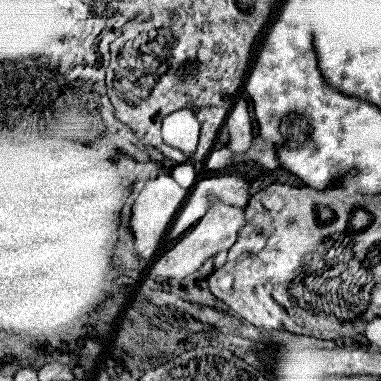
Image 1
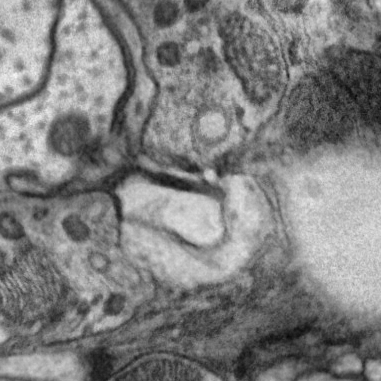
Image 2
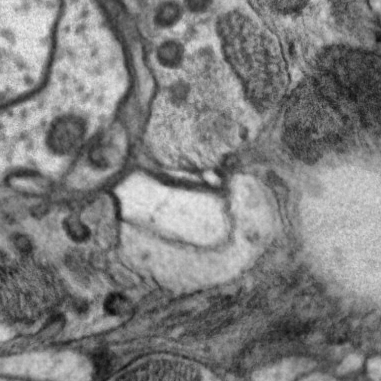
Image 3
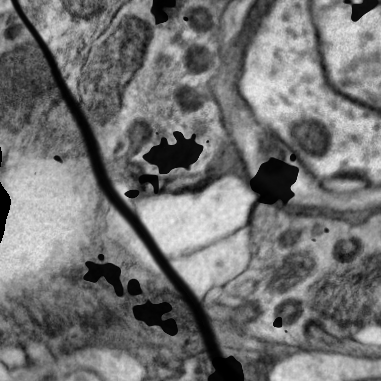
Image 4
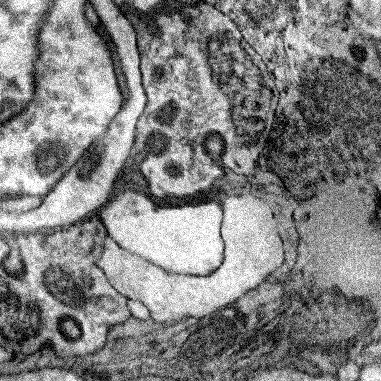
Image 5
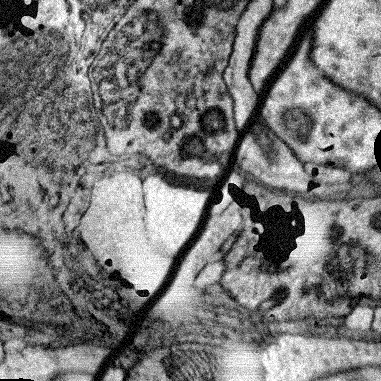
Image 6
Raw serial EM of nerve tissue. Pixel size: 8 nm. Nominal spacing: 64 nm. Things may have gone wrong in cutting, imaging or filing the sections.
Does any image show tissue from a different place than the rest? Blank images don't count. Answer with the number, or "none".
none

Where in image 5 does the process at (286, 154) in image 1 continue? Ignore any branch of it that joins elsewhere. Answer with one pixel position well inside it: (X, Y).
(76, 94)

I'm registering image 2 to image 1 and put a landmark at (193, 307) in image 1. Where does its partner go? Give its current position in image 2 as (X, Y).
(174, 313)

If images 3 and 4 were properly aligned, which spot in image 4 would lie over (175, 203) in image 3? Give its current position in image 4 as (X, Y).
(191, 210)

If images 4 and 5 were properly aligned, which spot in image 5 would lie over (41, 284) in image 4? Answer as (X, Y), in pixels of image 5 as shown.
(342, 310)

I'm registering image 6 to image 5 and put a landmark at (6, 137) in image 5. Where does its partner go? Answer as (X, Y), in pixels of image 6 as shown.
(342, 104)

